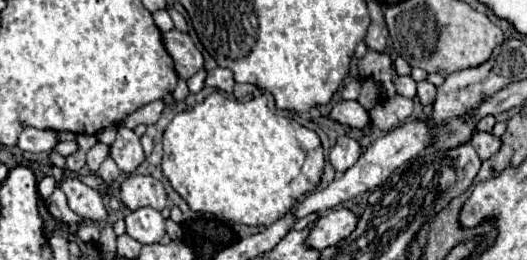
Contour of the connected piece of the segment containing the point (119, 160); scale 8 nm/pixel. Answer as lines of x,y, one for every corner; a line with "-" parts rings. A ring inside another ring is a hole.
123,125
117,127
117,139
111,145
111,157
123,173
133,173
145,159
139,137

